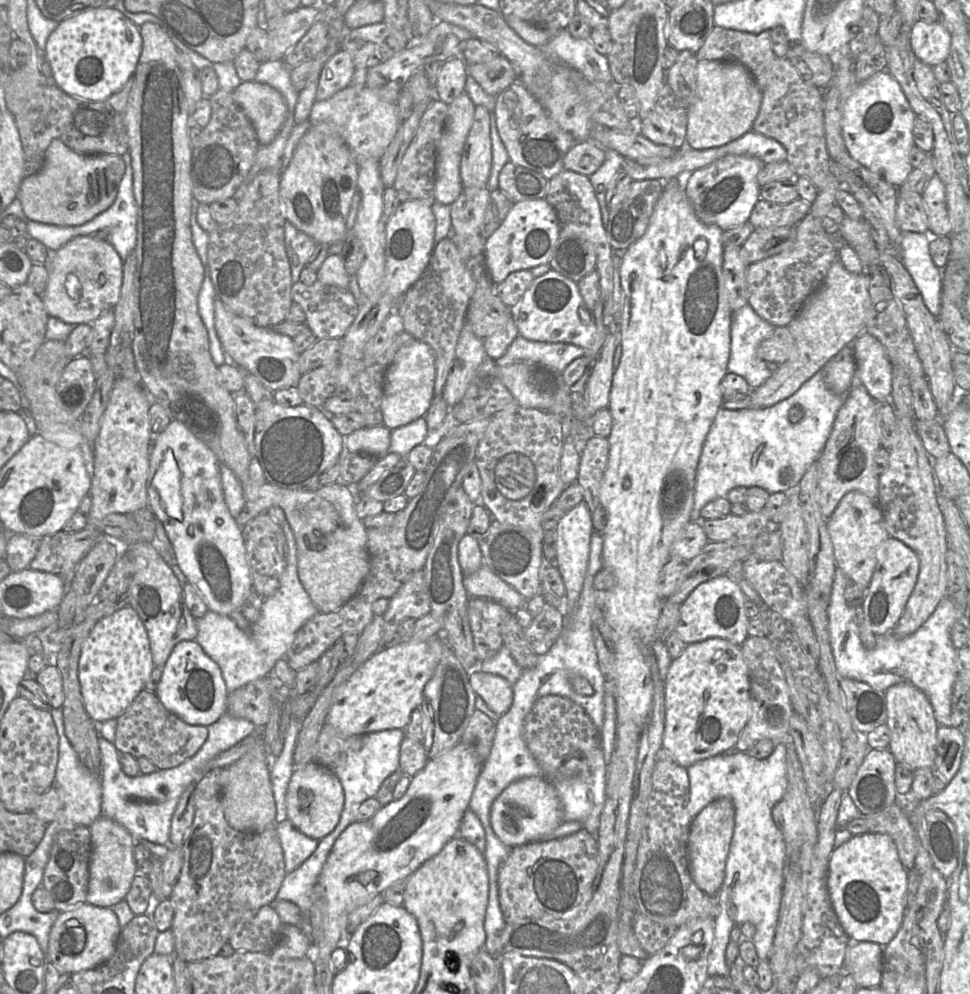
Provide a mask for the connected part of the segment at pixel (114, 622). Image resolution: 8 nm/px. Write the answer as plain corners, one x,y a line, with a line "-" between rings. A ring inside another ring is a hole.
126,606
98,620
82,644
78,665
80,690
90,719
94,723
103,723
122,715
144,689
154,667
146,628
134,608

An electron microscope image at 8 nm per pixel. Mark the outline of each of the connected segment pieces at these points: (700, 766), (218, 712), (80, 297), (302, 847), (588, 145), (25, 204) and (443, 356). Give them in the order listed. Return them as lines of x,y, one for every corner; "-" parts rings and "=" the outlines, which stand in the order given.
775,743
770,756
758,760
745,752
735,751
732,754
719,754
706,758
687,767
690,784
688,803
692,818
713,800
726,797
735,808
735,825
725,865
725,878
718,895
713,896
719,904
719,915
715,919
714,942
708,957
708,976
729,978
730,967
726,964
725,953
730,942
730,933
736,926
742,925
743,915
748,913
762,914
763,920
779,915
786,865
786,844
781,831
774,823
771,813
773,806
783,797
787,787
786,744
=
196,640
175,645
162,668
155,693
169,711
191,725
209,726
227,712
228,691
221,669
=
77,236
51,252
47,263
48,280
42,301
50,317
76,326
92,324
105,311
113,310
121,296
123,260
105,240
=
288,819
277,823
276,829
283,850
285,871
288,874
312,855
319,840
300,832
=
587,139
577,142
565,154
564,169
571,170
589,177
602,165
605,159
605,148
594,140
=
54,139
46,150
42,168
22,179
17,199
29,220
57,226
80,226
112,205
124,173
125,163
121,156
81,154
=
445,237
435,245
430,262
420,279
406,291
397,305
397,312
402,317
404,330
415,339
427,343
434,351
436,367
434,396
443,393
474,291
475,283
457,247
450,237

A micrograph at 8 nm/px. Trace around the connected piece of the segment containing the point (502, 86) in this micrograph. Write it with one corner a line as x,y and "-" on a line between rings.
502,54
483,64
467,65
467,74
490,95
497,96
518,78
517,69

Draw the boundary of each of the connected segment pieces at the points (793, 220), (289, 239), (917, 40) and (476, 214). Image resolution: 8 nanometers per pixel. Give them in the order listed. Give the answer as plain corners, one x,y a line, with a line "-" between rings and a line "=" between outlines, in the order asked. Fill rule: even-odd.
800,198
788,204
776,204
759,199
748,222
754,228
796,226
810,211
811,203
=
288,221
284,224
284,241
291,268
291,280
296,283
317,243
=
917,20
909,34
910,46
915,56
930,67
945,62
951,45
951,34
938,21
926,23
=
464,187
450,205
452,232
462,236
480,234
490,191
486,187

